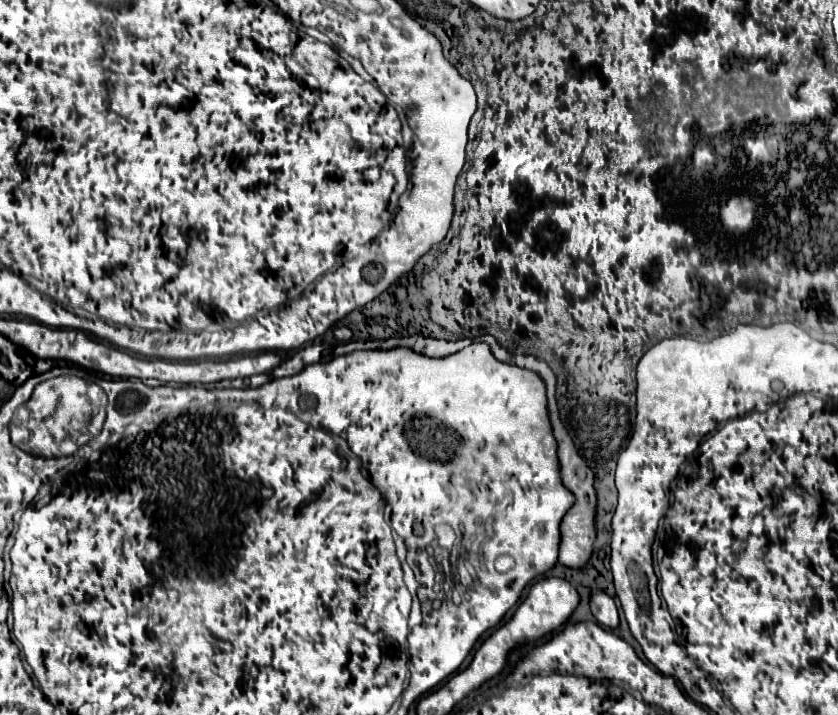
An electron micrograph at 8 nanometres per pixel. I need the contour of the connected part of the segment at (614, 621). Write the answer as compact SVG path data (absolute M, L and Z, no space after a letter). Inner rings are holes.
M595 590L589 598L589 608L593 612L593 616L597 618L597 622L601 622L607 628L615 628L619 626L619 612L617 606L613 602L613 598L605 592L605 590Z

